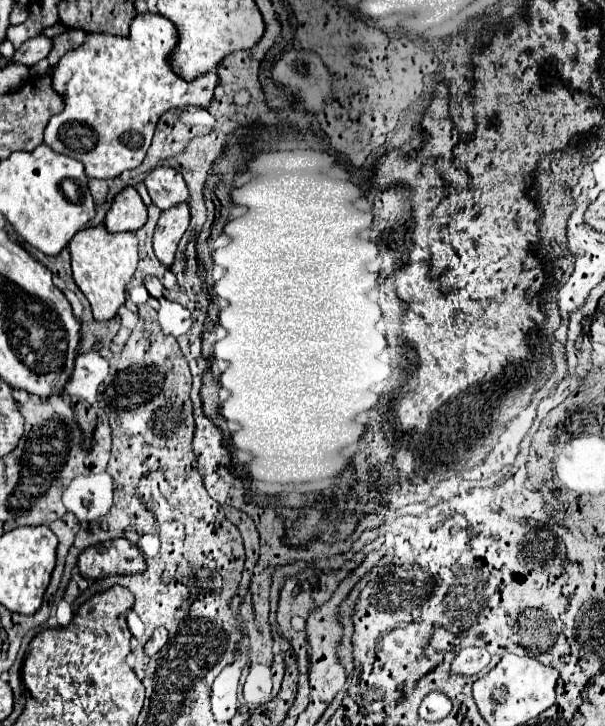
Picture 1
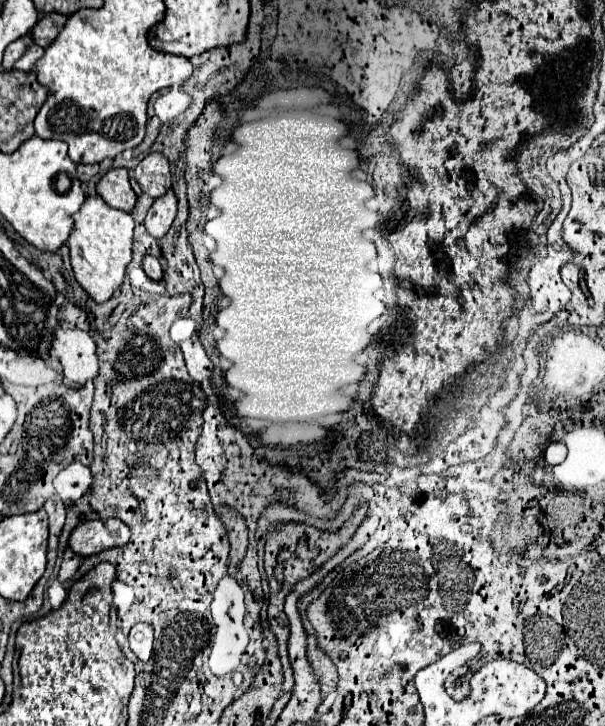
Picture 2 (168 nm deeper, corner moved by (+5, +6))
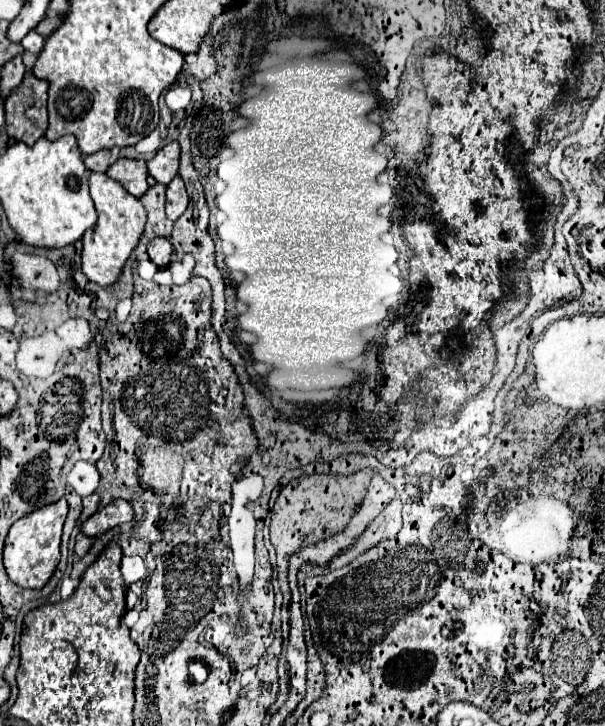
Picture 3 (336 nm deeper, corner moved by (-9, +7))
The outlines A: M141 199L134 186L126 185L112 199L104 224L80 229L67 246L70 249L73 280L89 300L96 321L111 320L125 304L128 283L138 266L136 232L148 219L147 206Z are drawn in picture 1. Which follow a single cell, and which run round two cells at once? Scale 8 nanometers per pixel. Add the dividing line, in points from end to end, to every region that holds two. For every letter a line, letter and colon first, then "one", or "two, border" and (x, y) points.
A: two, border (104, 224), (111, 232), (121, 230), (133, 230), (135, 232)

